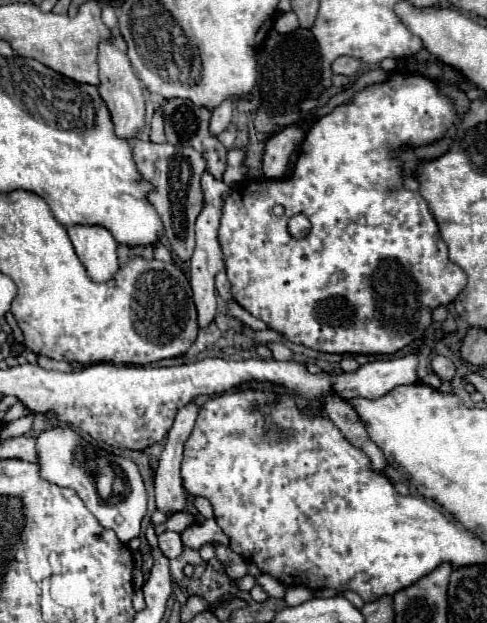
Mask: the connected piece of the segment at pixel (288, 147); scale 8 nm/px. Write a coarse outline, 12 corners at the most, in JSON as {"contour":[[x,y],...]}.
{"contour":[[304,125],[274,133],[264,147],[260,173],[282,179],[290,155],[306,135]]}

